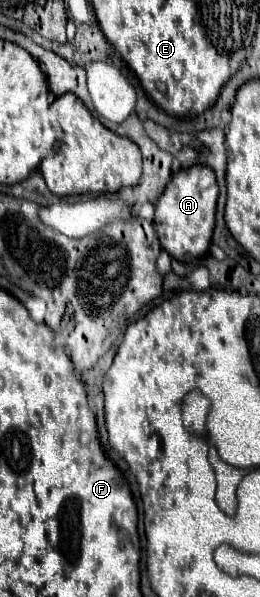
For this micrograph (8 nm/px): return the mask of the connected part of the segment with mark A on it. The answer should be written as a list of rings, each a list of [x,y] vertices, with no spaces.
[[[192,166],[188,170],[180,170],[174,174],[156,204],[154,226],[160,238],[162,248],[180,262],[190,262],[208,252],[212,232],[214,232],[214,216],[216,216],[216,200],[218,200],[218,184],[214,172],[208,166]]]

